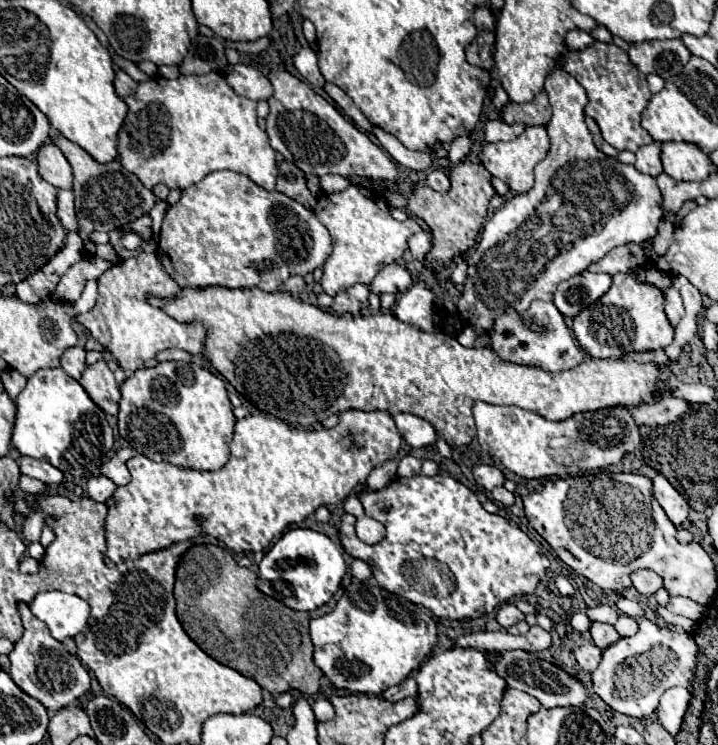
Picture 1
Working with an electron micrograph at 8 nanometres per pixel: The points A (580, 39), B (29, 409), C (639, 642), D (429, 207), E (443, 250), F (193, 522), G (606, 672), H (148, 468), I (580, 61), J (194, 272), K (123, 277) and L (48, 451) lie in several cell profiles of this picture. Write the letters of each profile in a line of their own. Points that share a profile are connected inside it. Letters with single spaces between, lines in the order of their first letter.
A
B L
C G
D E
F H
I
J
K

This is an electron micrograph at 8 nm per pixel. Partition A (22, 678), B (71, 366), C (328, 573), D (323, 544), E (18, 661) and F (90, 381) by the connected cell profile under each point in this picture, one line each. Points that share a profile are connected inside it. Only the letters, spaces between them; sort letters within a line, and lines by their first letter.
A E
B
C D
F

